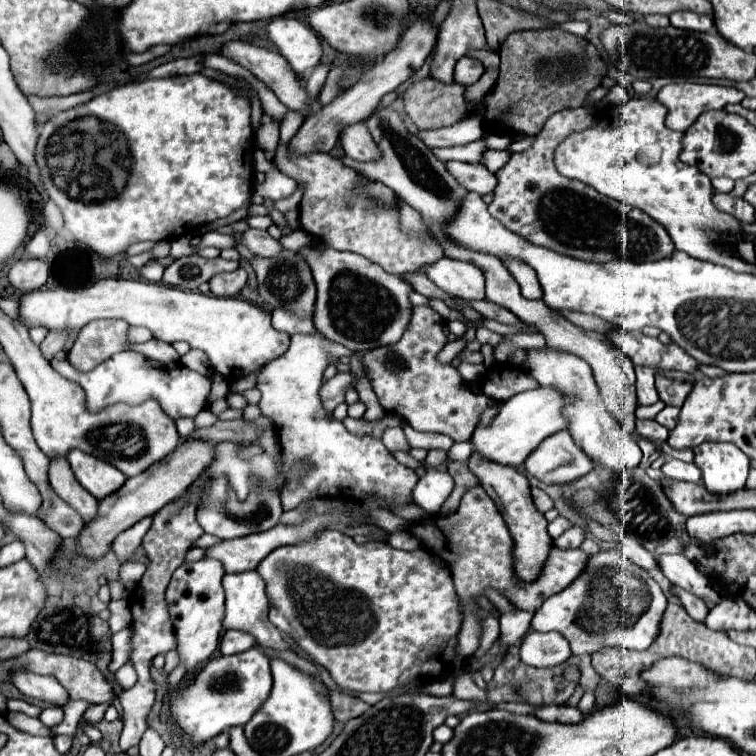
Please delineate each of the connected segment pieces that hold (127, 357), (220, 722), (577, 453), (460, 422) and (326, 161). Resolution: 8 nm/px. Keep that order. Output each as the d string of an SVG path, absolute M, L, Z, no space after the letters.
M121 352L113 354L113 358L101 362L97 368L89 372L75 370L75 366L67 360L53 360L51 366L65 376L67 380L77 382L85 390L85 406L89 412L103 410L105 406L113 406L117 402L125 404L141 404L141 400L157 400L159 406L165 410L165 414L171 420L177 418L195 418L199 414L201 406L207 402L209 390L211 390L211 380L199 372L193 372L185 366L153 366L145 356L137 352Z
M251 648L241 654L211 658L187 684L183 684L171 694L169 698L171 720L189 740L189 744L201 746L207 740L221 734L225 728L247 724L253 712L269 696L269 690L271 690L269 658L265 658L259 650Z
M567 430L545 438L545 442L541 442L541 446L537 446L537 450L533 450L533 454L529 454L525 460L527 474L533 474L533 478L545 484L575 482L591 468L593 462L581 450L577 450Z
M415 306L403 338L397 344L369 350L363 362L369 368L367 378L385 412L403 416L419 432L439 432L451 436L455 442L465 442L471 438L481 414L487 408L499 406L499 402L485 394L465 390L457 368L435 360L447 342L441 326L443 318L433 308Z
M279 146L277 148L277 168L303 186L303 198L299 204L301 228L317 240L323 238L323 242L329 248L361 254L361 256L369 258L371 262L379 264L381 268L385 268L389 274L415 272L419 266L433 264L443 256L443 248L433 238L409 236L399 228L399 198L393 190L389 190L385 184L381 184L377 180L363 184L363 174L351 166L345 166L339 158L333 158L331 154L321 154L321 152L307 154L307 156L289 156L287 148Z

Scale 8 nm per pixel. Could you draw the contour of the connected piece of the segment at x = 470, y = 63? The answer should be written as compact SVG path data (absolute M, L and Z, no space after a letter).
M461 58L455 66L455 82L463 86L469 86L474 84L481 78L483 74L483 64L479 60L473 60L473 58Z

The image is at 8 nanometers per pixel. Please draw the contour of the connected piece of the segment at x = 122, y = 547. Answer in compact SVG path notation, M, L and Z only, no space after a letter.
M147 516L145 520L137 522L137 524L131 526L129 530L123 530L121 534L117 534L117 538L113 540L113 546L111 546L111 548L113 548L113 552L119 556L121 562L129 560L129 556L133 554L133 550L139 548L141 538L143 538L145 532L149 530L149 526L151 526L151 518Z

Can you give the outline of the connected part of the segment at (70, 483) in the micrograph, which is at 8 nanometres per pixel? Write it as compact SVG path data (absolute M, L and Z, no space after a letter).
M53 458L49 464L49 482L53 490L69 504L73 506L83 522L89 522L89 518L95 518L97 514L97 498L93 498L85 488L79 486L75 480L69 462L65 458Z

